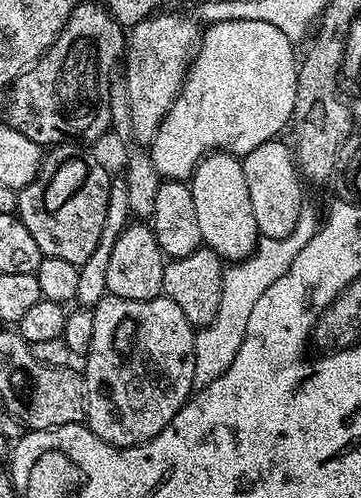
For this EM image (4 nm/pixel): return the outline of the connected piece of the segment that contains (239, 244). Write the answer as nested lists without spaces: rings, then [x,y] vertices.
[[[225,150],[211,152],[194,167],[194,175],[188,183],[192,190],[192,202],[196,202],[196,222],[200,222],[203,245],[226,262],[248,259],[254,253],[260,235],[241,159]]]

